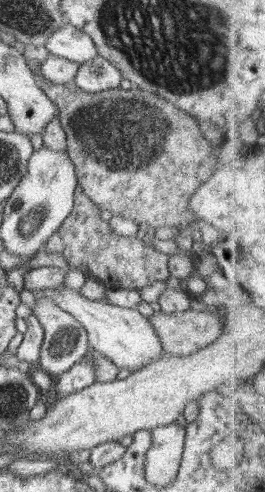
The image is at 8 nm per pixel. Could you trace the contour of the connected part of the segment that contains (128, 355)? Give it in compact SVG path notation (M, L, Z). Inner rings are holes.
M59 287L48 288L48 290L37 289L30 292L38 298L50 298L53 299L64 311L71 313L85 328L87 331L87 341L90 347L96 349L96 352L101 355L106 355L110 358L114 365L121 369L129 369L131 371L136 371L142 369L145 365L154 362L156 359L163 355L163 349L160 343L160 338L155 332L153 325L149 322L149 319L142 316L140 312L136 309L114 306L108 304L106 300L89 300L80 295L80 291L72 290L65 287L65 290L59 290Z

